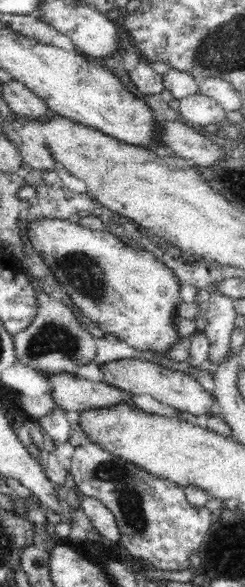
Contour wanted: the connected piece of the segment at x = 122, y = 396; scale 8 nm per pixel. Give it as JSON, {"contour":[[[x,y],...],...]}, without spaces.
{"contour":[[[66,373],[46,375],[46,380],[52,384],[52,398],[55,404],[66,411],[80,413],[90,408],[109,408],[114,404],[132,404],[139,408],[126,391],[120,391],[104,383],[94,383]]]}

